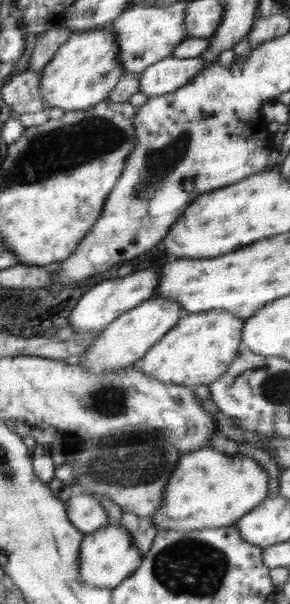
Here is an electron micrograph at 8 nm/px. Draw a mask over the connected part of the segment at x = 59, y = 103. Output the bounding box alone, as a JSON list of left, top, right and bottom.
[40,23,125,118]

